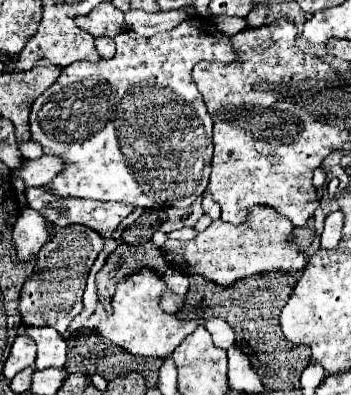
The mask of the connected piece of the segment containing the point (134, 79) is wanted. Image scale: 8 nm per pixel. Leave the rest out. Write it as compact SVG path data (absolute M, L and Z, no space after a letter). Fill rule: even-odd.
M192 17L192 21L184 21L182 25L178 25L176 29L172 29L170 33L158 33L154 37L140 37L138 33L130 33L130 31L122 31L114 37L116 43L116 55L112 59L102 59L98 63L86 63L86 61L76 61L74 65L68 65L66 69L62 69L60 77L56 79L56 83L46 89L34 103L32 103L32 111L30 111L30 135L32 141L40 143L46 155L54 155L54 157L62 157L62 161L66 161L64 171L58 173L58 177L54 177L54 181L50 181L50 185L44 185L44 189L50 189L50 193L58 193L58 197L78 197L78 199L96 199L96 201L122 201L126 205L134 205L134 207L144 207L144 209L158 209L164 205L174 205L176 201L188 197L194 193L194 197L202 195L206 191L208 185L208 177L210 177L210 159L212 159L212 119L210 113L206 111L206 105L202 101L200 91L196 89L196 83L190 77L192 67L206 59L206 61L222 61L222 63L230 63L234 61L234 51L232 51L232 43L228 37L224 37L218 27L214 25L212 19L206 17Z

